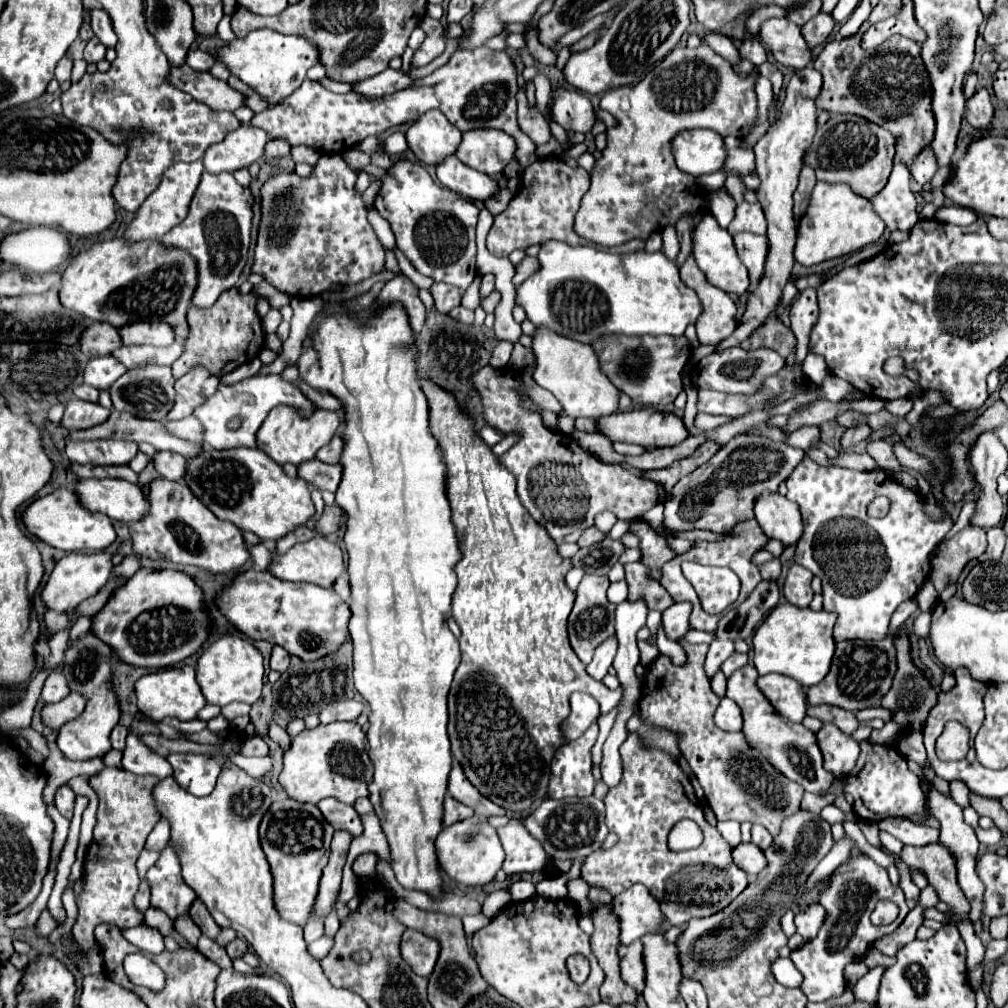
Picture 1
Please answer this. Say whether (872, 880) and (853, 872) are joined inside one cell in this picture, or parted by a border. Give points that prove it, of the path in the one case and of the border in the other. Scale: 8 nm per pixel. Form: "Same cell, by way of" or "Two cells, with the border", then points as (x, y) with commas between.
Same cell, by way of (869, 871)

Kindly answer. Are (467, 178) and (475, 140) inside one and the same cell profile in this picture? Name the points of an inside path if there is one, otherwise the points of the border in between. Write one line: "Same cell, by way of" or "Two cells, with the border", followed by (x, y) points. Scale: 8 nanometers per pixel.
Two cells, with the border (455, 154), (464, 165), (480, 171), (480, 173), (485, 173), (496, 180)

